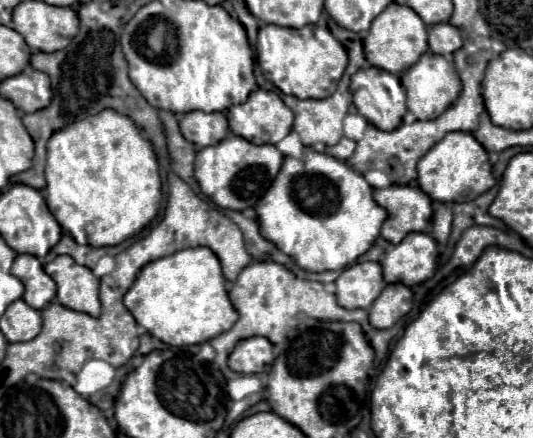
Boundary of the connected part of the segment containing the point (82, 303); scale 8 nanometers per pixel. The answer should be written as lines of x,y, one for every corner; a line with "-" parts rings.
58,256
44,266
46,274
54,278
58,286
58,302
66,308
88,312
90,316
100,314
98,300
98,278
90,268
76,264
70,256

